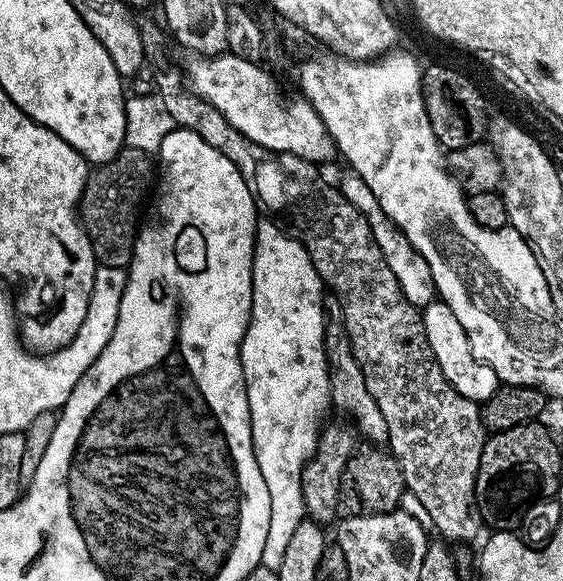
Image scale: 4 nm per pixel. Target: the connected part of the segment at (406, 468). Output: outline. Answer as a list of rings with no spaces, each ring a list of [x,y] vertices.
[[[153,21],[140,22],[141,38],[143,39],[143,51],[145,52],[146,62],[151,66],[157,74],[154,75],[153,81],[156,92],[160,94],[163,103],[167,103],[167,111],[171,111],[171,119],[174,126],[186,129],[187,131],[195,131],[195,135],[199,135],[199,139],[203,139],[203,143],[211,143],[211,147],[215,147],[215,151],[219,151],[219,155],[227,155],[227,159],[231,159],[231,163],[235,163],[235,171],[239,171],[239,175],[243,175],[243,183],[247,183],[247,191],[251,191],[253,201],[257,205],[258,210],[268,220],[277,222],[290,237],[303,243],[303,247],[307,251],[307,255],[311,255],[311,263],[315,267],[317,274],[321,276],[322,282],[327,286],[328,292],[336,297],[339,307],[341,308],[341,320],[345,322],[345,330],[351,339],[351,347],[355,359],[359,363],[359,367],[363,371],[363,379],[367,379],[367,391],[371,391],[371,399],[375,399],[375,403],[379,403],[379,411],[383,411],[383,419],[387,419],[387,431],[389,432],[389,440],[387,442],[388,448],[391,450],[394,457],[401,464],[403,471],[403,479],[405,480],[405,488],[419,504],[425,508],[425,513],[429,516],[428,524],[438,529],[440,536],[449,543],[473,543],[477,537],[477,532],[483,529],[483,522],[481,520],[481,513],[477,509],[477,496],[475,495],[475,483],[477,482],[477,472],[479,471],[479,463],[483,455],[483,447],[485,446],[485,438],[487,430],[481,421],[481,407],[478,402],[467,399],[463,395],[459,395],[459,391],[455,391],[455,387],[451,387],[451,383],[443,375],[443,371],[439,367],[439,363],[435,359],[435,355],[431,351],[431,347],[427,343],[427,335],[425,328],[421,322],[422,310],[418,306],[412,305],[408,299],[403,295],[403,291],[399,287],[399,279],[395,279],[395,271],[391,271],[391,267],[387,263],[387,259],[383,255],[383,251],[375,243],[371,227],[367,223],[364,215],[354,207],[341,193],[340,188],[336,184],[328,185],[327,182],[321,178],[321,173],[316,164],[311,161],[304,161],[301,157],[286,156],[282,159],[278,154],[271,152],[269,149],[259,147],[259,143],[251,143],[251,139],[247,139],[247,135],[243,135],[239,131],[235,131],[235,127],[231,127],[227,123],[227,119],[223,119],[223,115],[219,115],[219,111],[215,111],[215,107],[211,107],[211,103],[207,103],[203,99],[199,99],[194,93],[187,91],[186,82],[183,80],[183,73],[180,68],[177,69],[173,65],[169,65],[169,57],[165,54],[165,37],[167,41],[167,33],[160,24],[156,25]]]

